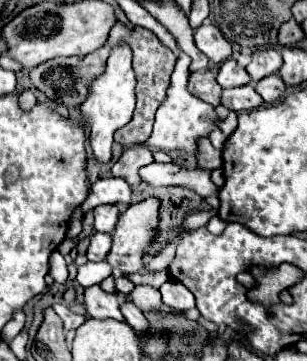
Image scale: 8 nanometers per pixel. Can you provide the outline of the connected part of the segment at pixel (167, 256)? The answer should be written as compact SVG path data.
M171 245L171 247L167 247L167 249L163 249L155 259L151 259L149 263L147 263L147 267L145 267L145 271L157 271L157 269L165 269L165 267L169 267L169 263L173 261L173 257L175 257L175 245Z

